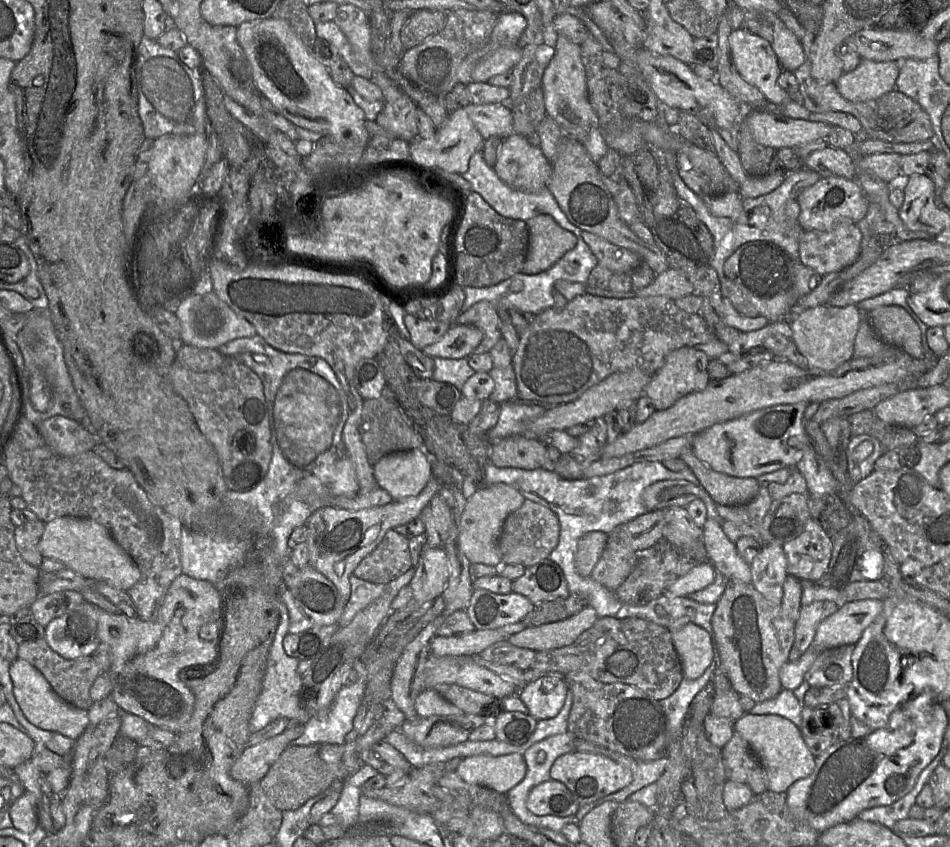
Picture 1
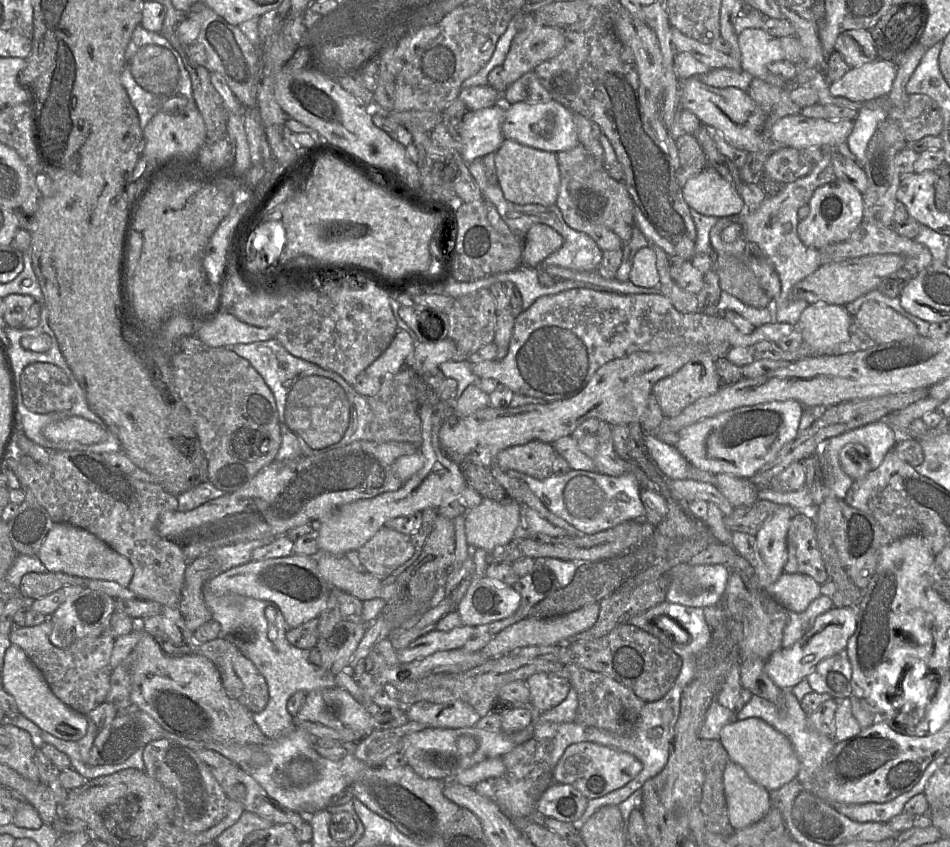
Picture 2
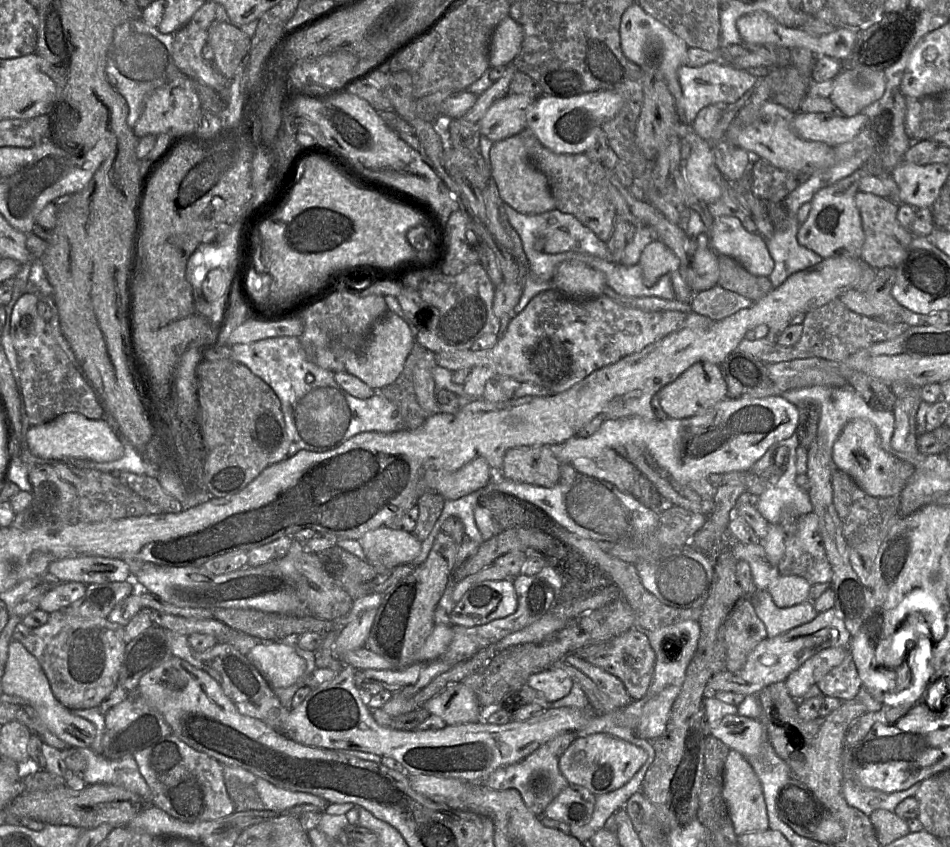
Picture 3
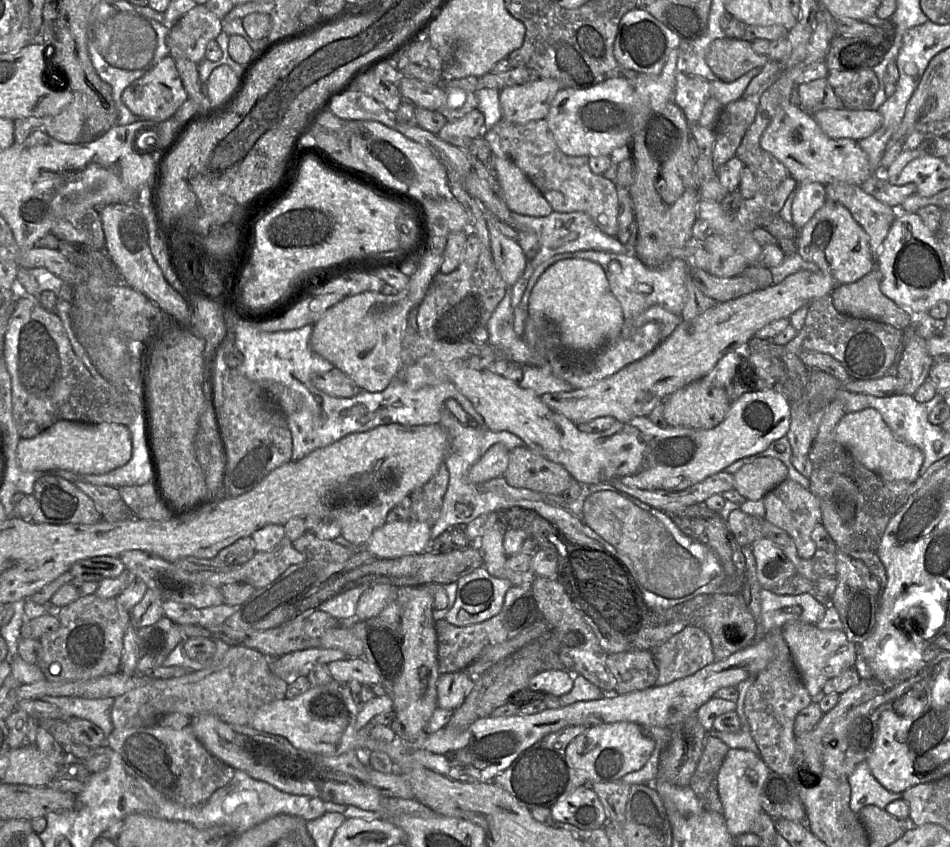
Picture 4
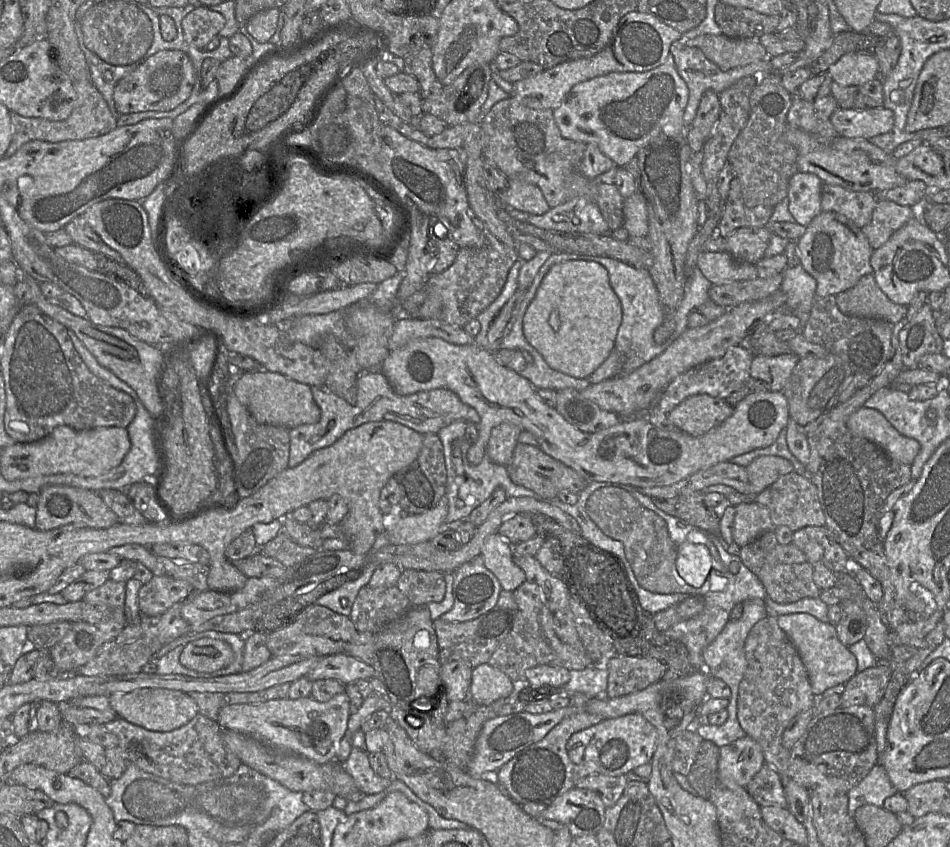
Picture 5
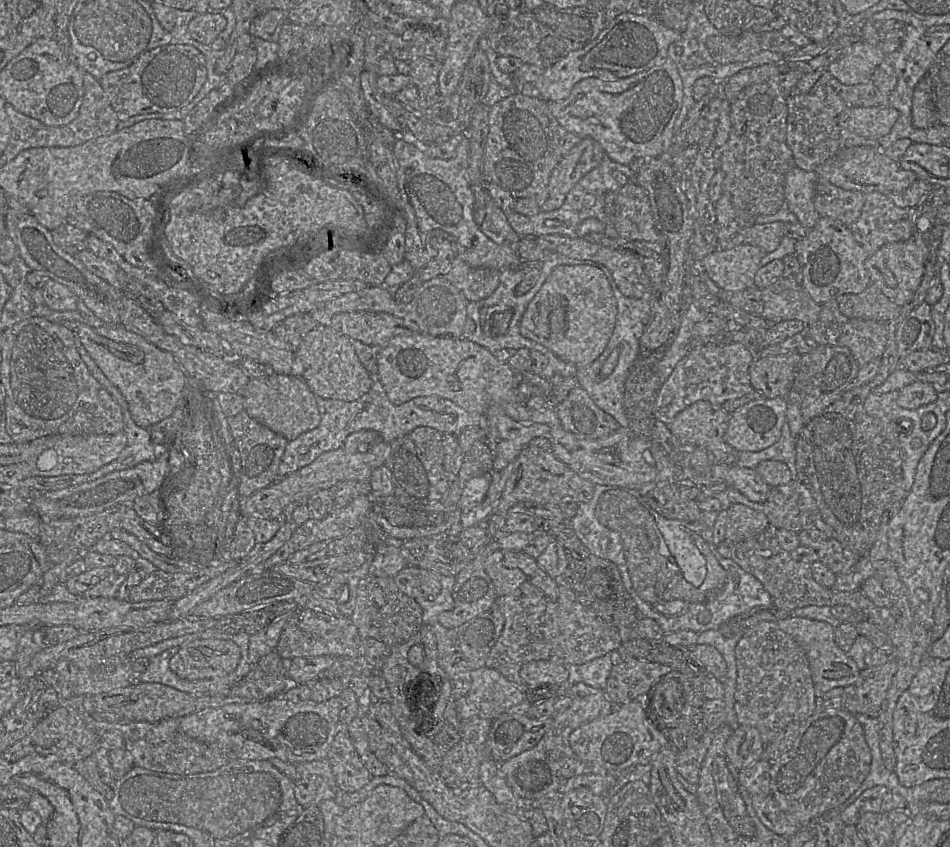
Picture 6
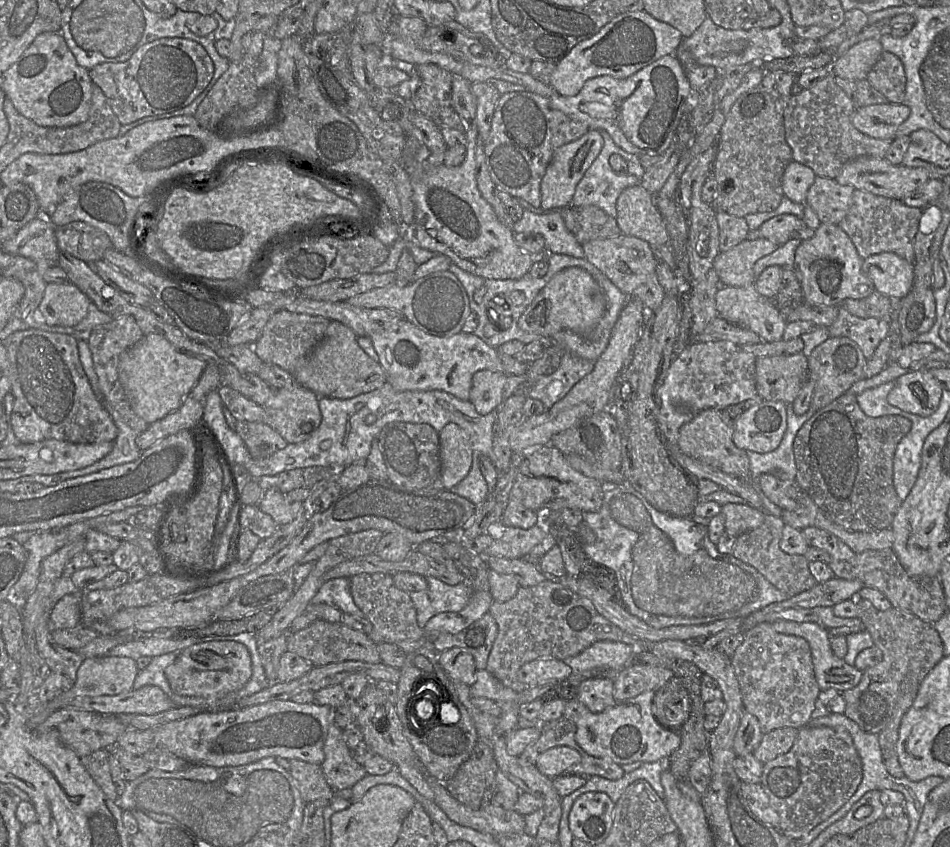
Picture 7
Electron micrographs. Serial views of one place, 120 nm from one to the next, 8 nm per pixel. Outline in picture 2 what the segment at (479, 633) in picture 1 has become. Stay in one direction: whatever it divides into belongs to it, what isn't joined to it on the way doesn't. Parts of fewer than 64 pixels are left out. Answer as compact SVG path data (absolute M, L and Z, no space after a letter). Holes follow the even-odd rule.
M460 626L450 631L430 631L407 647L396 650L398 664L408 664L422 660L438 652L458 650L474 637L475 627Z

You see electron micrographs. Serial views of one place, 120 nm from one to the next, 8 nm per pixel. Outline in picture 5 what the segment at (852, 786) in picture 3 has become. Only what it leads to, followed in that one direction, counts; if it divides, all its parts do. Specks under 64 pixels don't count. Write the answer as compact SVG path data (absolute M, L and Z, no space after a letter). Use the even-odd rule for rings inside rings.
M876 764L856 786L848 791L848 812L850 815L854 815L859 807L866 804L882 807L885 799L894 795L896 792L898 791L891 783L884 767L881 764Z

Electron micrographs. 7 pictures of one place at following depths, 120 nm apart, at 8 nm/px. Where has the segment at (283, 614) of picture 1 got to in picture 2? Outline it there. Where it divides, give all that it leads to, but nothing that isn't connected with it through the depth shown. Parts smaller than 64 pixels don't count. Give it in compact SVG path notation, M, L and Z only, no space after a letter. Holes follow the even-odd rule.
M273 606L273 610L269 610L267 617L271 618L271 622L267 622L265 628L248 628L253 632L249 639L245 639L239 634L239 630L246 627L230 627L214 616L212 616L212 621L220 625L220 637L237 647L264 677L268 688L269 700L263 711L253 713L253 719L266 737L278 739L287 735L296 727L294 718L290 715L287 708L288 700L296 692L304 691L309 693L311 691L333 688L336 687L336 683L333 674L322 669L320 665L315 666L309 662L310 651L298 649L288 642L286 634L289 629L282 612L276 606Z

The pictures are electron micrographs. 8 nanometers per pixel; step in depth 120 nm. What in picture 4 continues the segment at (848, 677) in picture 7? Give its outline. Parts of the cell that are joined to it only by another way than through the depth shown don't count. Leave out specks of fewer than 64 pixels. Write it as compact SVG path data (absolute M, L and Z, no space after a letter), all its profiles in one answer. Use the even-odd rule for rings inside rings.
M791 621L782 627L782 632L796 668L812 698L823 690L829 679L855 667L858 645L850 642L842 630L823 630L814 624Z

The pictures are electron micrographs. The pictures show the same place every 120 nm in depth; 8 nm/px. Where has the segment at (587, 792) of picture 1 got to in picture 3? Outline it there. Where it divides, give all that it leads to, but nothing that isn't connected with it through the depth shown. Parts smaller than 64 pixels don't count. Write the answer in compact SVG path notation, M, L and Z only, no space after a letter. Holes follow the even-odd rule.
M605 733L578 736L559 760L559 768L570 785L580 785L594 795L605 794L624 786L642 767L648 753L641 747Z

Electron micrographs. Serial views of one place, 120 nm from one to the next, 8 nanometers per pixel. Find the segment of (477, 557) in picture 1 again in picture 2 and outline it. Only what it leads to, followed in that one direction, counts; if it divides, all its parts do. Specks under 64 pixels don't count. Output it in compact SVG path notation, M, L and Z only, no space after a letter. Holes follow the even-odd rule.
M483 498L482 503L467 510L465 533L471 548L483 548L488 553L514 538L519 524L521 504L508 499L497 502Z

